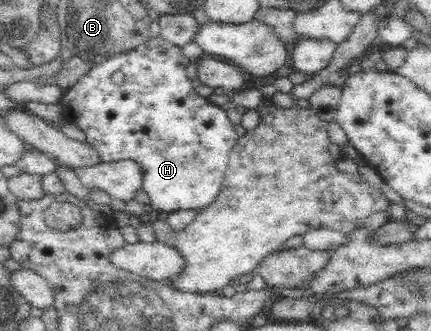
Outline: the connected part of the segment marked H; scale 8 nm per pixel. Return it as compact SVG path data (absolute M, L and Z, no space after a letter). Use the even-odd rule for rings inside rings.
M159 35L155 38L147 39L129 53L121 52L107 59L107 61L93 65L83 77L77 80L77 83L75 83L71 89L65 90L65 94L60 102L63 106L65 120L74 123L85 133L86 138L84 142L97 150L97 156L101 157L101 162L133 160L139 164L143 176L142 190L149 196L152 208L157 211L166 211L167 213L183 209L199 209L200 211L217 199L217 194L221 191L229 165L229 154L240 138L235 132L235 125L231 123L229 116L227 116L228 111L222 108L222 106L213 106L208 98L201 97L201 95L195 93L191 81L185 76L185 67L187 67L191 61L192 60L188 57L181 54L181 48L179 46L175 46L171 44L171 42L163 40ZM115 73L121 73L121 75L123 75L123 82L121 84L113 82L113 75L115 75Z

